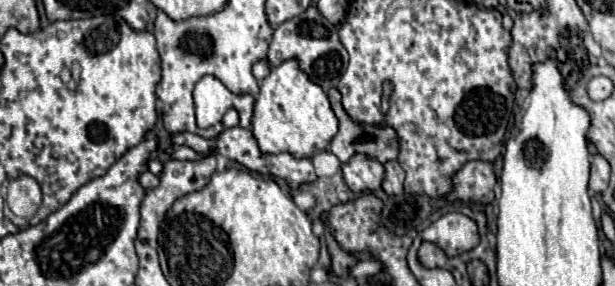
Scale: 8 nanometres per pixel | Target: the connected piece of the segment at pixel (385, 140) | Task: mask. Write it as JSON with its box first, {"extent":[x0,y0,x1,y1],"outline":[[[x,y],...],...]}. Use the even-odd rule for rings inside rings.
{"extent":[328,88,400,164],"outline":[[[331,88],[328,96],[330,96],[332,110],[336,112],[336,116],[340,120],[340,128],[330,144],[330,152],[342,164],[348,162],[354,154],[374,158],[382,164],[398,158],[400,148],[398,148],[398,136],[396,136],[394,128],[386,126],[384,122],[382,124],[354,122],[342,108],[340,92],[336,88]]]}

